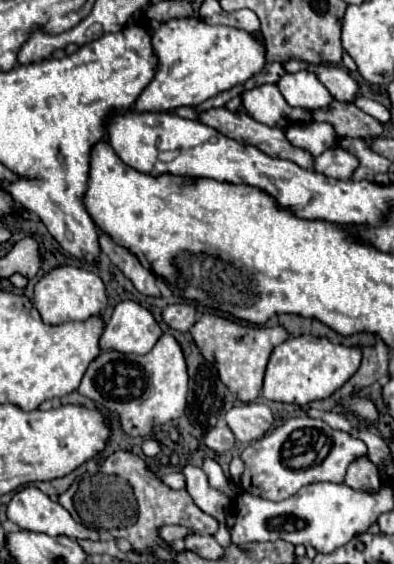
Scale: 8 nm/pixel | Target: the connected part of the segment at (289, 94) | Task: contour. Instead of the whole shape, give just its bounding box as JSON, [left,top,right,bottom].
[277,70,333,110]

